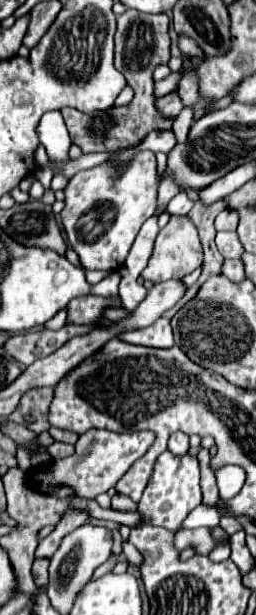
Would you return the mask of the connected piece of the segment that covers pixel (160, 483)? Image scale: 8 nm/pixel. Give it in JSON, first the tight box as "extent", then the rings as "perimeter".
{"extent":[138,451,202,531],"perimeter":[[[164,451],[158,459],[156,459],[156,467],[154,467],[154,475],[148,483],[148,487],[144,489],[144,495],[138,503],[138,511],[144,517],[146,525],[158,525],[158,527],[166,527],[170,531],[180,531],[184,519],[188,517],[188,513],[202,503],[202,491],[200,491],[200,465],[198,459],[192,455],[184,455],[184,457],[176,457],[170,451]]]}

